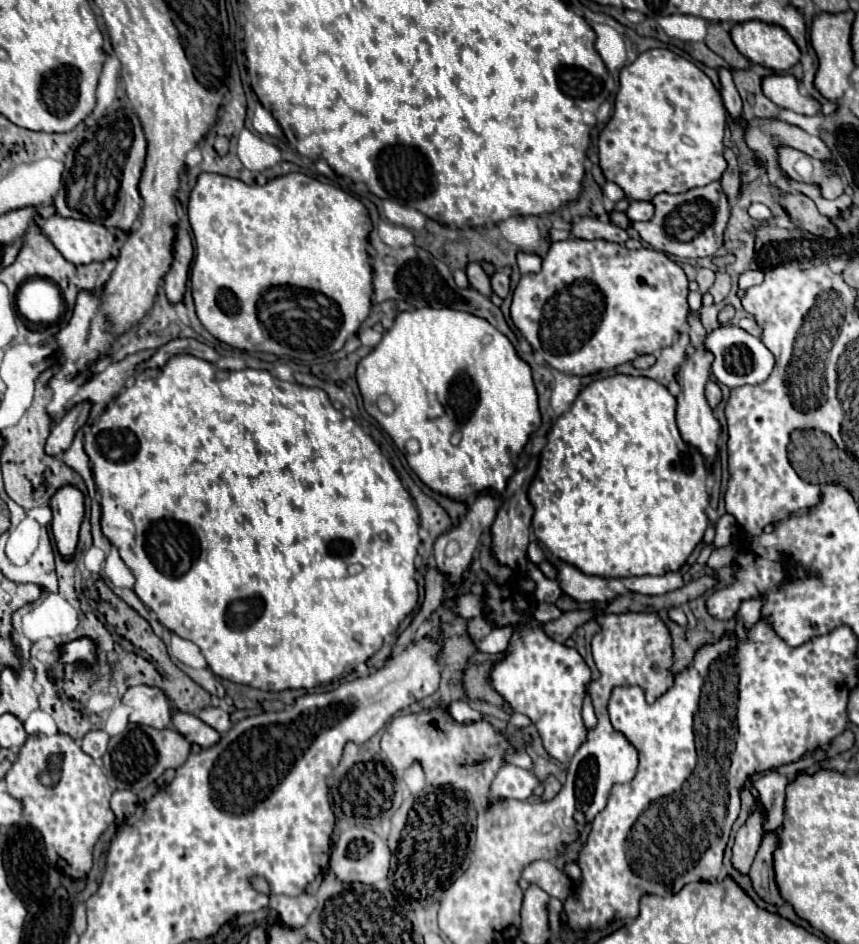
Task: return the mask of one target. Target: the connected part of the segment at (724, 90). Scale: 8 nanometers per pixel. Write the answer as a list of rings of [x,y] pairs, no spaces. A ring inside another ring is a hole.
[[[720,67],[718,69],[718,77],[720,77],[720,95],[722,95],[722,101],[724,101],[724,107],[730,111],[730,115],[740,123],[742,119],[742,101],[740,101],[740,95],[734,87],[734,79],[732,79],[732,71],[726,69],[726,67]]]

